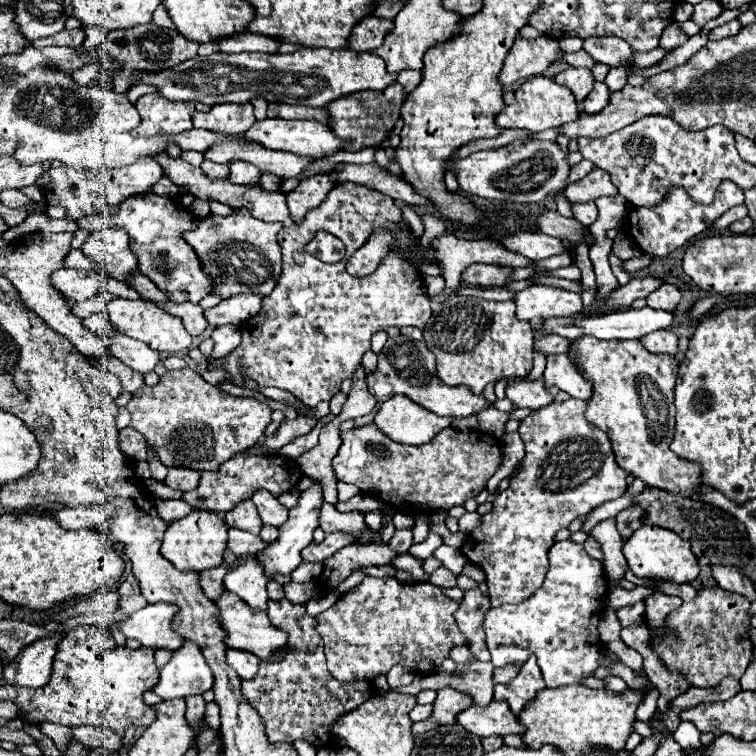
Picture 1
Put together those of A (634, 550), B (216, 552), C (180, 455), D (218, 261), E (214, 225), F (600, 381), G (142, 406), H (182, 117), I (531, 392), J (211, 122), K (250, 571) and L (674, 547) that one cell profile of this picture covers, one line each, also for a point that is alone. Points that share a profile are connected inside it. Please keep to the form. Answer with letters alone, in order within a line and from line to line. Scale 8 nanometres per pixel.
A L
B
C G
D E
F
H
I
J
K

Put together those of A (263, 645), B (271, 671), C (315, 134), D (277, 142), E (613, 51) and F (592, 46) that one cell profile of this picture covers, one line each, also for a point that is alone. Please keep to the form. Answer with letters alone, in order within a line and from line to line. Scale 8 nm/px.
A
B
C D
E F

